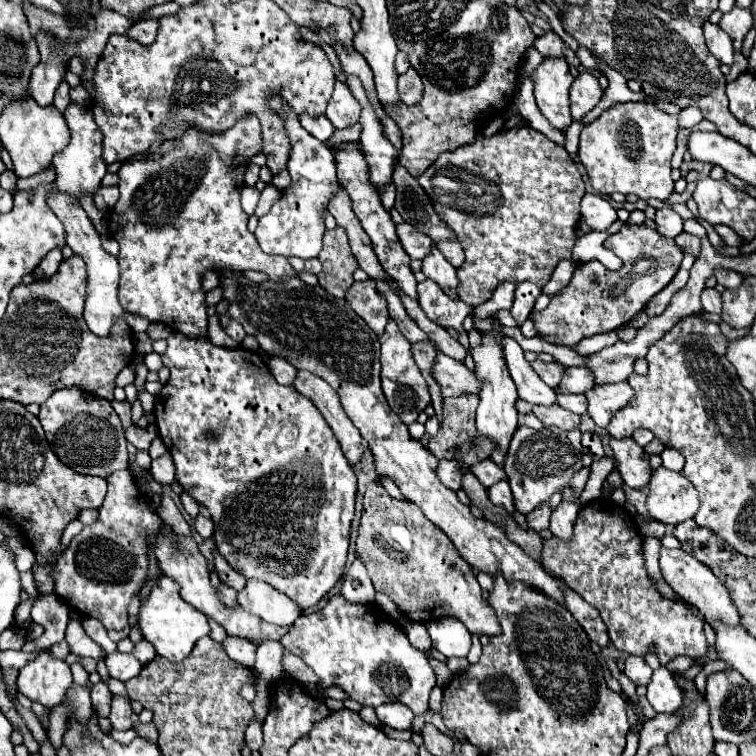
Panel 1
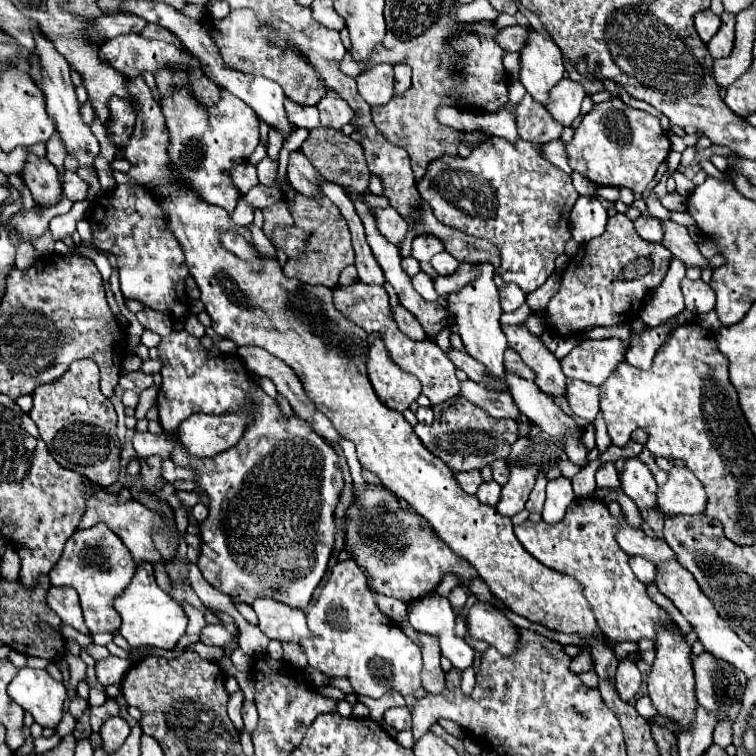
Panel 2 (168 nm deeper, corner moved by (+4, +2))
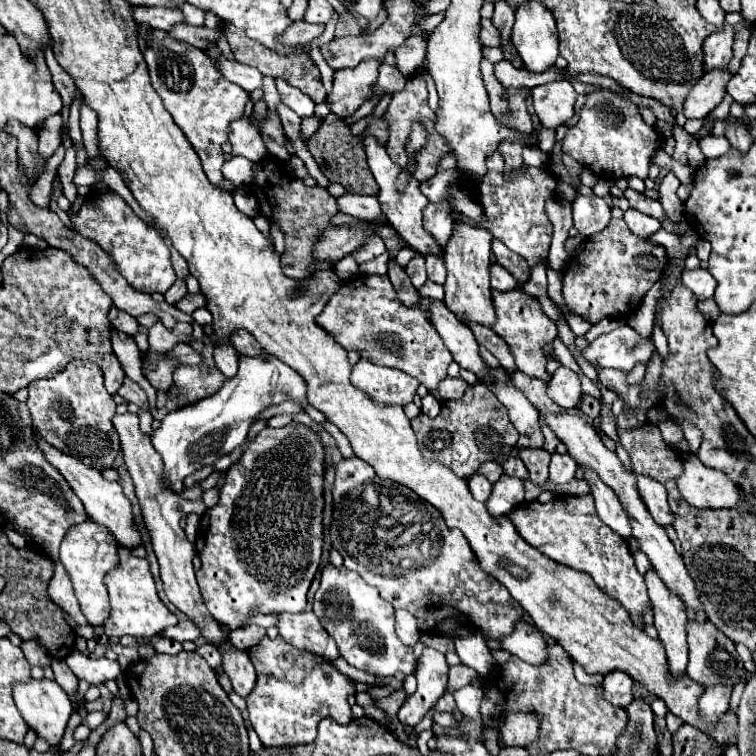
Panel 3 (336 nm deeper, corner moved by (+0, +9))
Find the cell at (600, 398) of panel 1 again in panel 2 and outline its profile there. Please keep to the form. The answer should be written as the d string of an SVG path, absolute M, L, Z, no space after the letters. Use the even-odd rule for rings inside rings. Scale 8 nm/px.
M566 379L564 397L576 417L582 417L582 419L594 423L596 413L598 413L598 387L576 381L576 379Z

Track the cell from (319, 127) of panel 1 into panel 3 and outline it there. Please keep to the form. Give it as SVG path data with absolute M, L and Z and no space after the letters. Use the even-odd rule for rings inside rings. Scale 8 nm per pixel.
M276 80L276 88L278 88L280 96L282 96L282 102L284 102L288 108L292 108L298 116L302 116L302 118L314 116L314 106L316 106L316 104L314 104L306 94L302 94L298 88L286 84L284 80Z

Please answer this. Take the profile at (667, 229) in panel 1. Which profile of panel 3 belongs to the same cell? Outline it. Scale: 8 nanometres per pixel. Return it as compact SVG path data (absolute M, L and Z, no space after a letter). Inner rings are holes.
M630 208L626 214L624 214L624 220L628 224L628 228L636 234L636 236L642 236L642 238L650 238L654 232L658 232L662 226L658 220L654 220L652 216L646 216L634 208Z

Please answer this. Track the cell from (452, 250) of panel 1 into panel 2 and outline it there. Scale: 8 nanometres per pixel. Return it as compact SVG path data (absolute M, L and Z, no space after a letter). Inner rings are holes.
M446 251L434 255L434 257L430 259L430 265L434 267L434 271L436 271L438 275L452 275L452 273L458 269L458 261L456 261L450 253L446 253Z

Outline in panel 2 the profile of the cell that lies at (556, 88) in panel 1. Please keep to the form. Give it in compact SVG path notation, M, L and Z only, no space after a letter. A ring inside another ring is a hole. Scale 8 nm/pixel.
M528 29L528 41L520 51L520 81L536 101L544 103L548 91L564 77L564 59L552 39Z

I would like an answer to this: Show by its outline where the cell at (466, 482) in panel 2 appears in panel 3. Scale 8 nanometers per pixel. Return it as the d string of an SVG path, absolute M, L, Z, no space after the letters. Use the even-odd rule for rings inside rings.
M486 462L486 464L482 464L482 466L478 468L478 474L486 476L486 478L494 484L494 482L498 482L498 478L502 476L502 466L496 464L496 462Z

